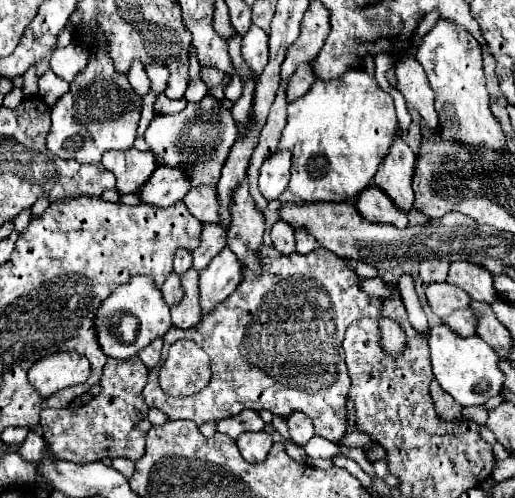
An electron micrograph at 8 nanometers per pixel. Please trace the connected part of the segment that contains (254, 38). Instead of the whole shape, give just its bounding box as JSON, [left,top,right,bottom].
[242,25,268,75]

